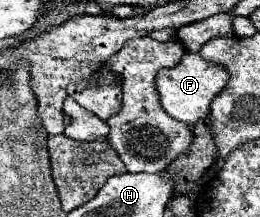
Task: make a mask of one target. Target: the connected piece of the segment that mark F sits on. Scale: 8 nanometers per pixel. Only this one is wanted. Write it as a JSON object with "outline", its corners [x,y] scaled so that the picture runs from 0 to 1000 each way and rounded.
{"outline":[[[712,244],[712,263],[681,309],[612,327],[596,392],[612,410],[627,502],[658,539],[712,558],[727,576],[750,576],[765,548],[812,521],[812,465],[827,456],[827,438],[850,429],[873,373],[881,373],[881,336],[873,318],[858,318],[858,300],[819,300],[812,281],[781,272],[765,244]]]}

